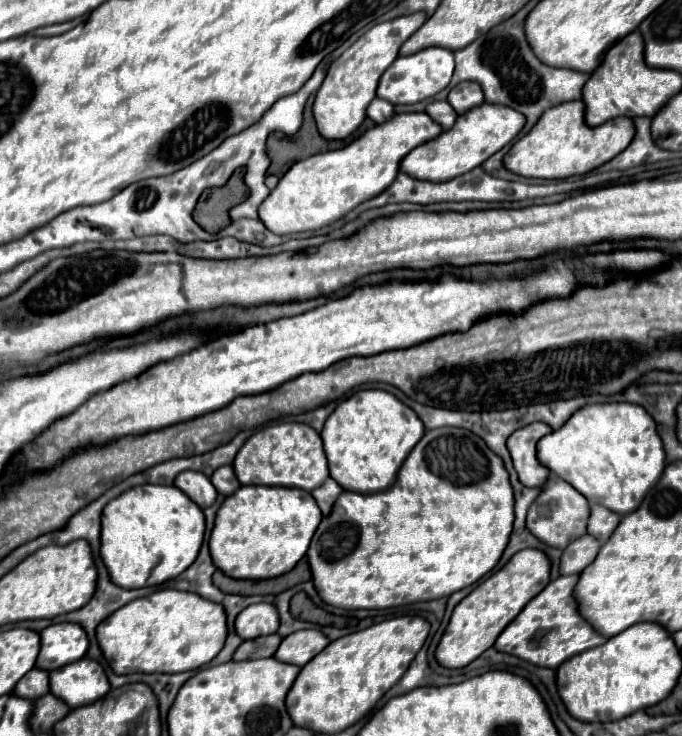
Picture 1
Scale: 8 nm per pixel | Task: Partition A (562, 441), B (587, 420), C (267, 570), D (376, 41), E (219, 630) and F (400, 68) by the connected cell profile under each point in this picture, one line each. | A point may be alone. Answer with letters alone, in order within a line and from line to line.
A B
C
D
E
F

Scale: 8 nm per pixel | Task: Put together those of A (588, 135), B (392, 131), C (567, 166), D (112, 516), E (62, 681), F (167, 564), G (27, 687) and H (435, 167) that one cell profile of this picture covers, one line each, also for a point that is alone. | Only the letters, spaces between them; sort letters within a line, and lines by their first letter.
A C
B
D F
E
G
H

